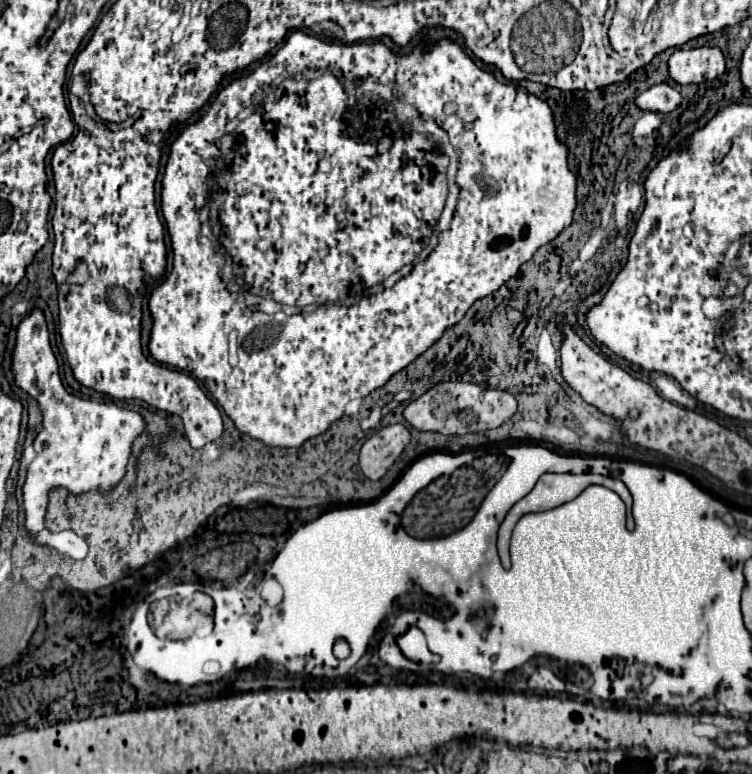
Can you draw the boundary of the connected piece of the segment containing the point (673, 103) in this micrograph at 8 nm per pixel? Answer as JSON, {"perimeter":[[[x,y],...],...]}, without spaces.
{"perimeter":[[[667,83],[654,85],[654,88],[641,93],[635,99],[635,104],[641,109],[655,113],[669,113],[681,103],[681,94]]]}

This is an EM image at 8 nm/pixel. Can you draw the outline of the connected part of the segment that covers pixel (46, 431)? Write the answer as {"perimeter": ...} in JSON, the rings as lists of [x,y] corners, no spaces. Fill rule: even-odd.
{"perimeter":[[[37,307],[31,309],[17,327],[17,339],[11,355],[11,371],[15,377],[15,385],[37,399],[39,407],[43,409],[41,431],[33,441],[37,457],[31,461],[23,485],[25,529],[35,545],[47,545],[73,559],[83,559],[83,547],[57,545],[57,533],[45,527],[49,493],[57,487],[65,487],[73,495],[83,495],[87,491],[97,491],[103,495],[109,493],[125,477],[133,441],[145,431],[147,421],[137,411],[123,409],[113,402],[79,399],[65,391],[59,377],[57,357],[49,343],[45,313]]]}

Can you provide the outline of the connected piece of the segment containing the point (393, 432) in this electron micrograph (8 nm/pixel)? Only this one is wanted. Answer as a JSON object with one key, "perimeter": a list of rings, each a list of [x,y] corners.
{"perimeter":[[[401,423],[387,425],[373,433],[361,447],[359,465],[367,479],[381,479],[409,443],[409,429]]]}

